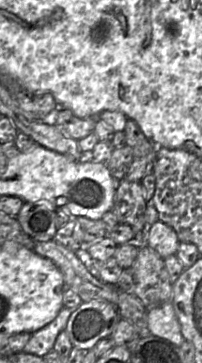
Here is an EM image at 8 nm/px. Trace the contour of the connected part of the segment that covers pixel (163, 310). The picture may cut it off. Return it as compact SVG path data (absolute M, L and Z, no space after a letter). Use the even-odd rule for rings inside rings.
M171 301L147 308L147 327L155 335L180 347L185 341Z

